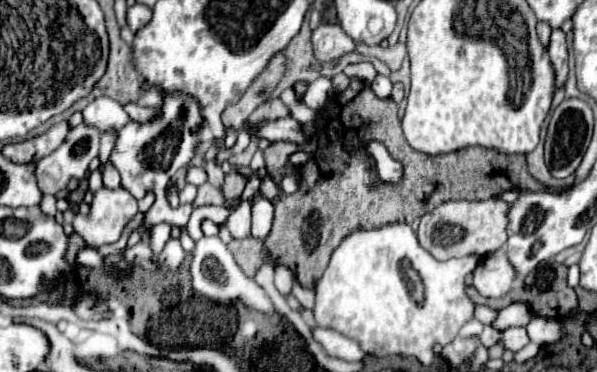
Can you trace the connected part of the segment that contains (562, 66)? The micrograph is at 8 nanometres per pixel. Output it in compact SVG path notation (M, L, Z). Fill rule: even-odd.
M552 30L552 38L550 38L550 62L554 68L554 86L556 90L562 88L566 84L566 76L568 76L568 50L566 50L566 34L562 30Z

